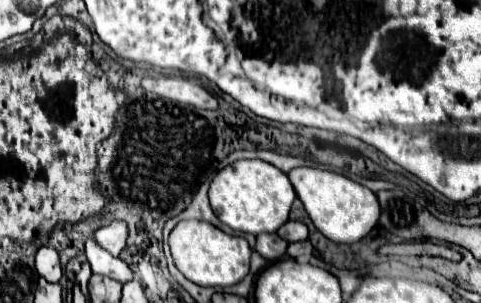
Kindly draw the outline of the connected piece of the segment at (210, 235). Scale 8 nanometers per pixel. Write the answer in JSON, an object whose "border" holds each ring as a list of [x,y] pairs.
{"border":[[[181,221],[169,235],[169,247],[175,267],[193,283],[203,287],[229,287],[239,283],[249,271],[251,247],[243,237],[227,235],[207,221]]]}

